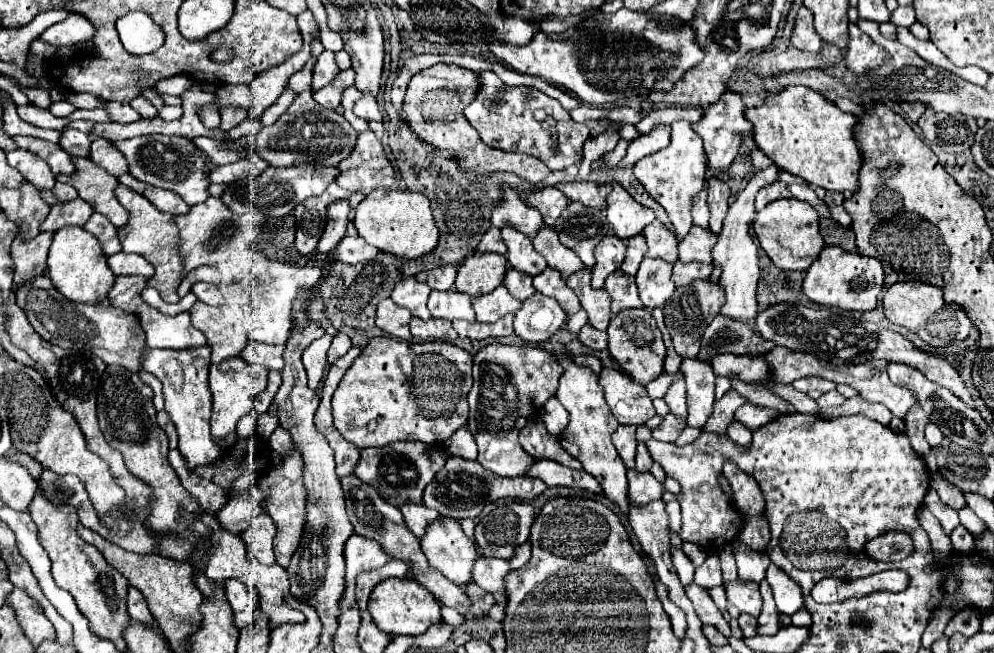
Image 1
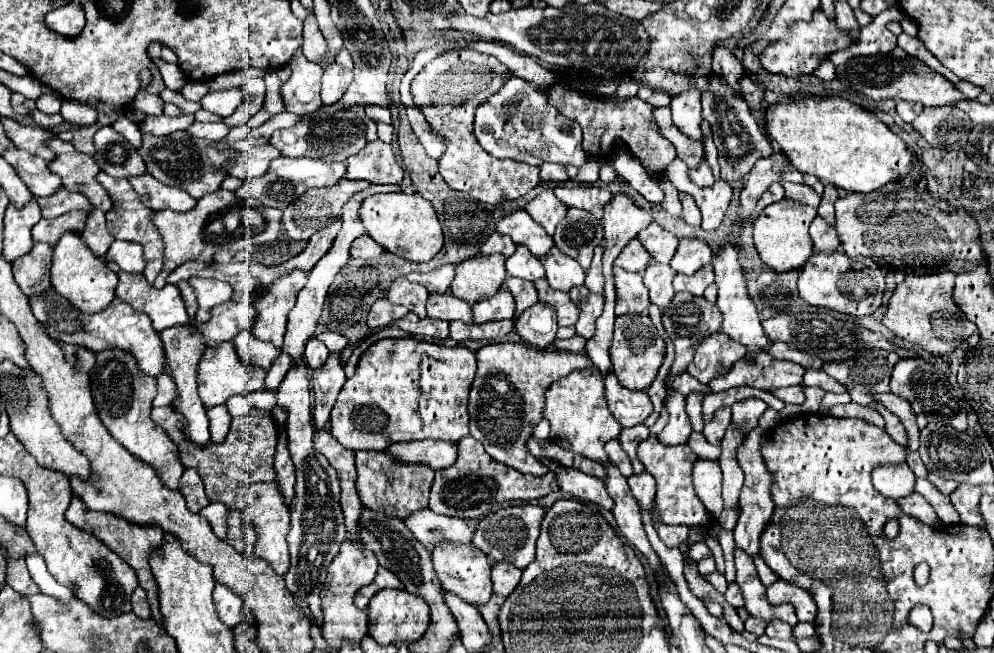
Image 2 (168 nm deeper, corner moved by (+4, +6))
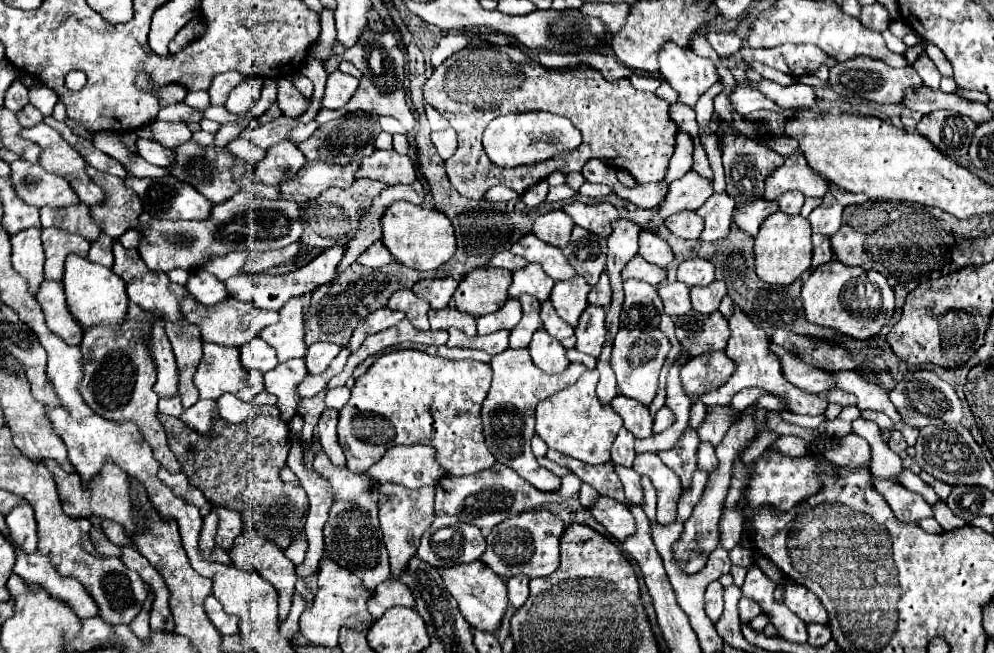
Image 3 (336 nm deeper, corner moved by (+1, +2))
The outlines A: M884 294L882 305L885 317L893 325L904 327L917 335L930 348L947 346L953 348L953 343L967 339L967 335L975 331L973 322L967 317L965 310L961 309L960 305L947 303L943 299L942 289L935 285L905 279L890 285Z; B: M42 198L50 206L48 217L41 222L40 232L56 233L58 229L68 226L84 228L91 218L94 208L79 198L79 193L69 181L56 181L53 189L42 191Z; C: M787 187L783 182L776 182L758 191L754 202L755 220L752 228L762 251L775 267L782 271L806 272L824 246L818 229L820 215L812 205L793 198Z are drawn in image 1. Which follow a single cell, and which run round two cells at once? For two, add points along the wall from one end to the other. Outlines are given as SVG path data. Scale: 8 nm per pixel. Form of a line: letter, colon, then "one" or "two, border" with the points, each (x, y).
A: one
B: two, border (78, 198), (64, 202), (50, 206)
C: two, border (792, 196), (777, 198), (755, 212)

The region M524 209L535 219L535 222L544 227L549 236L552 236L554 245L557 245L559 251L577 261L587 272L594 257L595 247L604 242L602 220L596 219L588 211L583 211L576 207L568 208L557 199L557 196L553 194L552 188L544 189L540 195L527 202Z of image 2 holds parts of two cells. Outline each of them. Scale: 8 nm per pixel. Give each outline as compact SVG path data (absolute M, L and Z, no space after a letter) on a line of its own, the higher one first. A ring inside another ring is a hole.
M552 188L544 189L540 195L527 202L525 211L544 227L549 236L554 235L558 223L566 217L568 207L553 194Z
M570 207L566 217L558 223L552 239L559 251L577 261L587 272L595 247L604 242L602 220L588 211Z

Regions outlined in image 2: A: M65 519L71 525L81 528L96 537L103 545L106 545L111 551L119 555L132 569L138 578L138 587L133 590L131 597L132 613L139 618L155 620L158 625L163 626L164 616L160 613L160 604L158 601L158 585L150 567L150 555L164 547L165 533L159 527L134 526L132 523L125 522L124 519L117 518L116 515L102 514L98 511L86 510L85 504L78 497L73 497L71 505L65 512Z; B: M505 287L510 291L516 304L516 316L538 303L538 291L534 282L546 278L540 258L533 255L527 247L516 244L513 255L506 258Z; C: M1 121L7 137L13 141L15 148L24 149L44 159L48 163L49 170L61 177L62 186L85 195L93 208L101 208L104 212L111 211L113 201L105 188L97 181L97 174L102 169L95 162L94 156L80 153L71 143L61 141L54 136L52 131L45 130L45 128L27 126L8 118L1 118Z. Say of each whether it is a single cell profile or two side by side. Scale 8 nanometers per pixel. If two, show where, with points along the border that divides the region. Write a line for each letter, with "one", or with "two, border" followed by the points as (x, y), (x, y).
A: two, border (138, 586), (145, 591), (152, 617)
B: two, border (507, 275), (525, 278), (533, 282)
C: two, border (54, 136), (47, 144), (54, 152), (53, 158), (48, 163)

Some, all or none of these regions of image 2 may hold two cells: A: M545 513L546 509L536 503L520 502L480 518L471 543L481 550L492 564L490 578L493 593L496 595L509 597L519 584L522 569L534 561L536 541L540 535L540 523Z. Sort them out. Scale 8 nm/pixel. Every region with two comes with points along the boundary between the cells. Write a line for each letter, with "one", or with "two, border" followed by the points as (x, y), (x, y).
A: two, border (492, 564), (498, 561), (507, 561), (521, 569)

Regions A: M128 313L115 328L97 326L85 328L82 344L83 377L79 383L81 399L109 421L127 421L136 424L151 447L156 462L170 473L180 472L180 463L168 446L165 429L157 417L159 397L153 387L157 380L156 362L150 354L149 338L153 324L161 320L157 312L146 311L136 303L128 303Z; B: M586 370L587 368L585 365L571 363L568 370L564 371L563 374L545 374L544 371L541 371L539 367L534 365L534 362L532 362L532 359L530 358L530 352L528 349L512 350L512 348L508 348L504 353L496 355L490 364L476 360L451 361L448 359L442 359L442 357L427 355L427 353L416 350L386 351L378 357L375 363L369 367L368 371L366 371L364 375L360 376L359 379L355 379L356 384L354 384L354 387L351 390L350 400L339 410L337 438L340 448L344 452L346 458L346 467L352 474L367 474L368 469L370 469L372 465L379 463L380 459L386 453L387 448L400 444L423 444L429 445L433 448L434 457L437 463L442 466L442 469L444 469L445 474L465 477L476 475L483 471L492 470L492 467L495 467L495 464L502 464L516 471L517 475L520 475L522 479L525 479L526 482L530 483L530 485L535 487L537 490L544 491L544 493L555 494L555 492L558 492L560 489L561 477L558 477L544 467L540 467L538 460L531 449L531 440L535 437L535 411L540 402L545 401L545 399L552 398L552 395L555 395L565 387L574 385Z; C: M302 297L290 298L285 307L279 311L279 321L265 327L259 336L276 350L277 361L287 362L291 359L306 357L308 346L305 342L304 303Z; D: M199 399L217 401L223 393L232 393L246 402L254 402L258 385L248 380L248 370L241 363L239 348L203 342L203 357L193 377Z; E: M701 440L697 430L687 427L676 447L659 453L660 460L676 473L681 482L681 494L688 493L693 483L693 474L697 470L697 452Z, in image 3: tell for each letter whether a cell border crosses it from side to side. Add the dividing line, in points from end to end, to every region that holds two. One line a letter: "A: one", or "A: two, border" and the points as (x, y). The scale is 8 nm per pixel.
A: one
B: two, border (489, 364), (492, 378), (480, 412), (485, 445), (497, 463)
C: one
D: one
E: one

